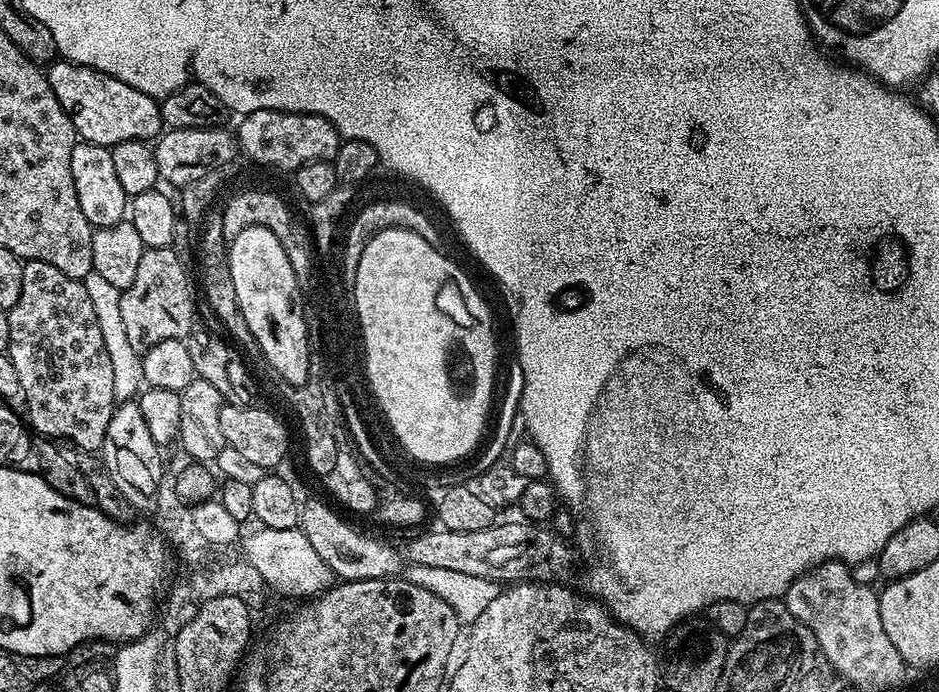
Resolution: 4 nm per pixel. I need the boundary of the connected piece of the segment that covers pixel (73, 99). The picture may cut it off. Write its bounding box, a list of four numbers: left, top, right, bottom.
[46,58,162,146]

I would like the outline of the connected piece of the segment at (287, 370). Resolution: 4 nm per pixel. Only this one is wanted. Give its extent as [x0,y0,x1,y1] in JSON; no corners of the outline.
[228,226,310,386]

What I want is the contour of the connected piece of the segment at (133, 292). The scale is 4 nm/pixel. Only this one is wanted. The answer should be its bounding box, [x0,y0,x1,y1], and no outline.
[120,246,196,354]

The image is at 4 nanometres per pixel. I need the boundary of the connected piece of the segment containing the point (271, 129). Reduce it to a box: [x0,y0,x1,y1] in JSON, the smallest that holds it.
[238,110,342,174]

